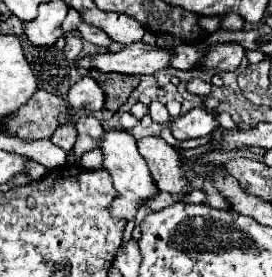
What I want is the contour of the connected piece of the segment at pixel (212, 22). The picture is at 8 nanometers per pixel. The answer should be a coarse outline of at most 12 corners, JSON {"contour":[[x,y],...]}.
{"contour":[[223,16],[200,17],[199,26],[208,34],[220,28]]}

